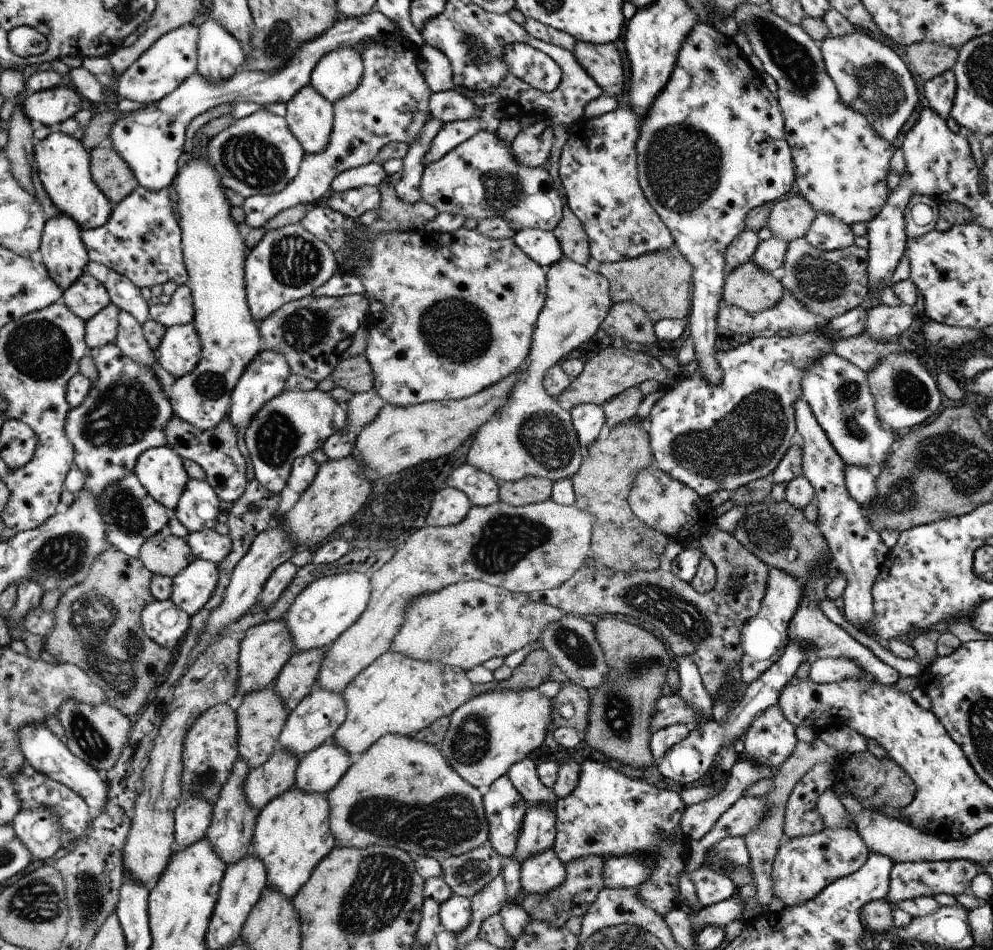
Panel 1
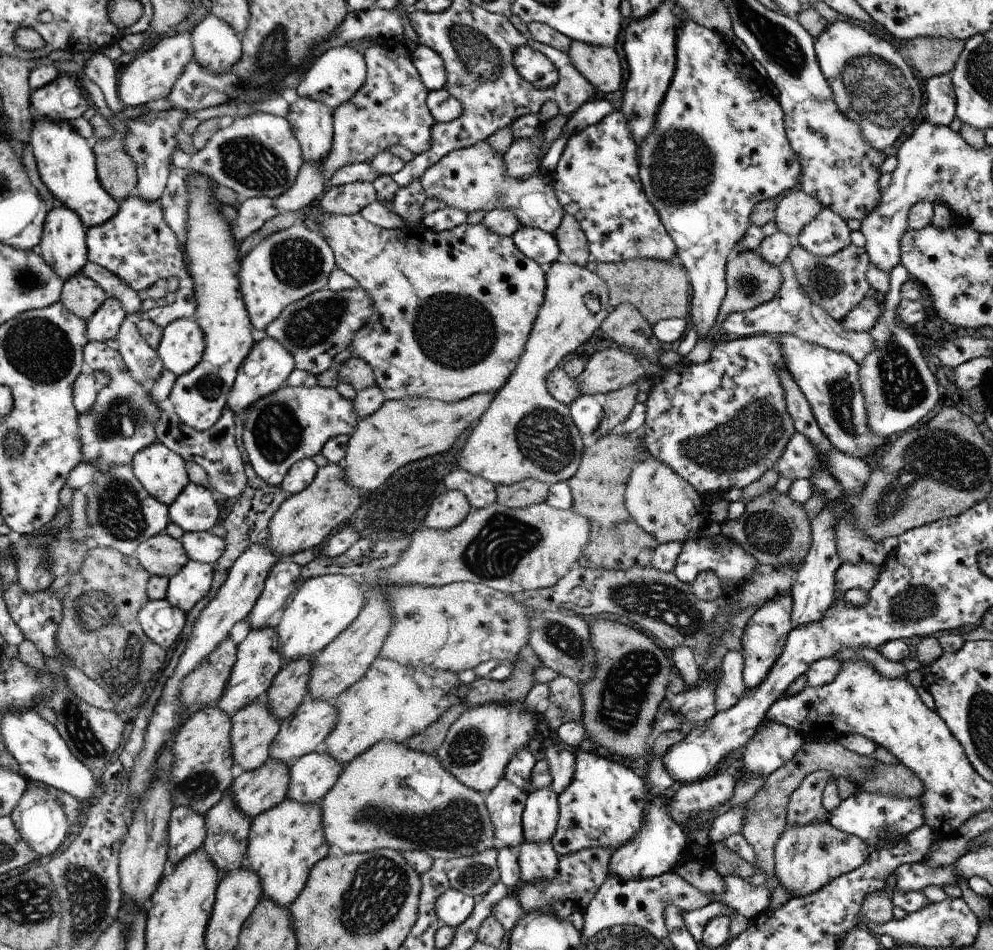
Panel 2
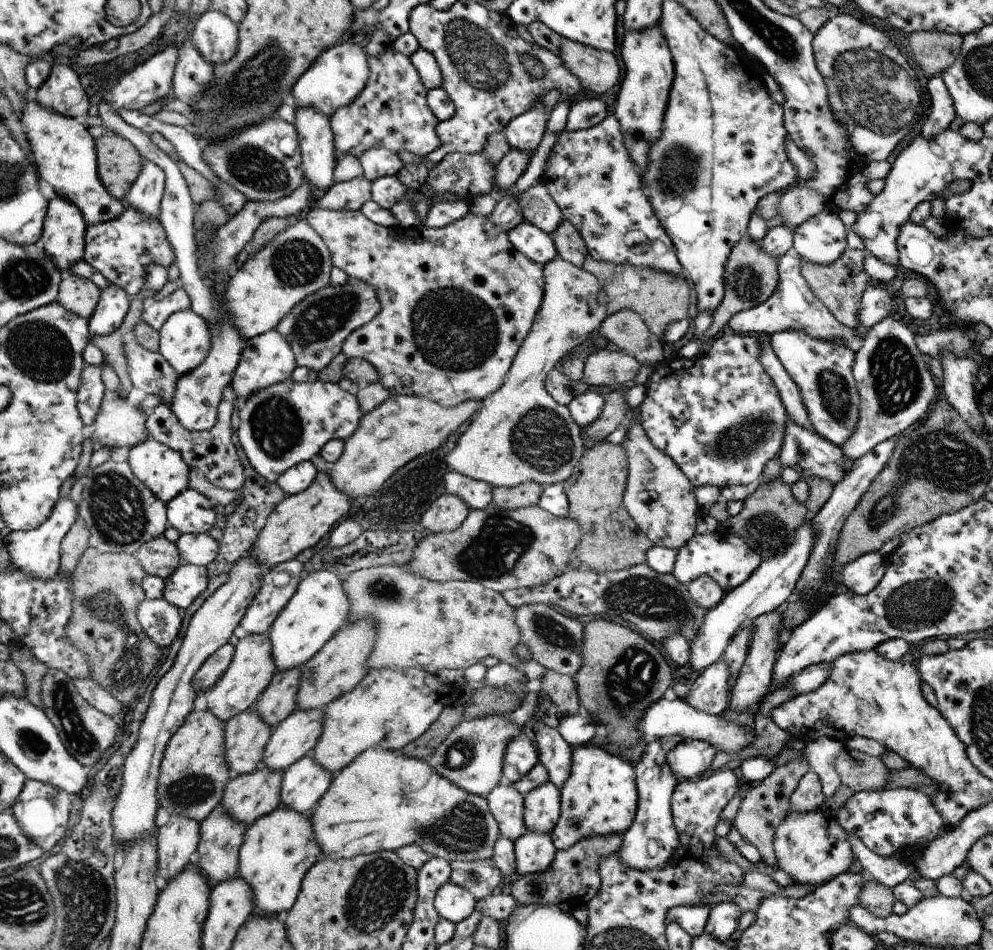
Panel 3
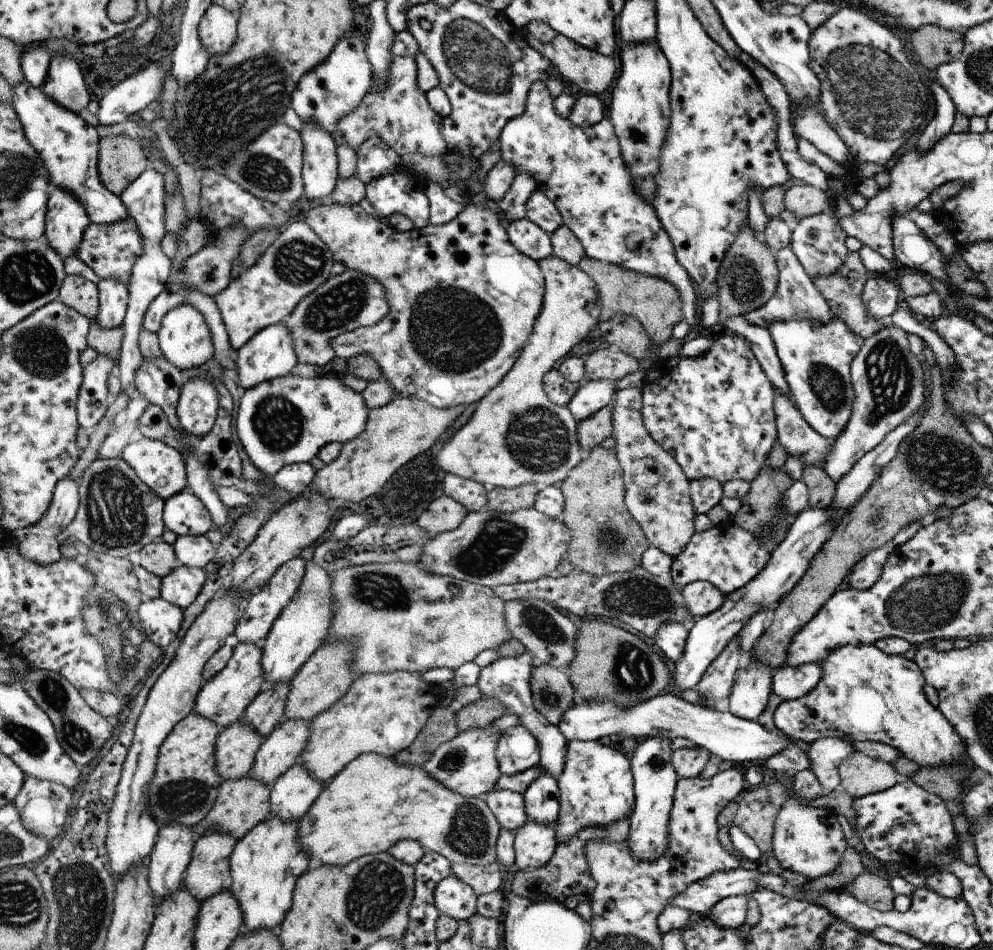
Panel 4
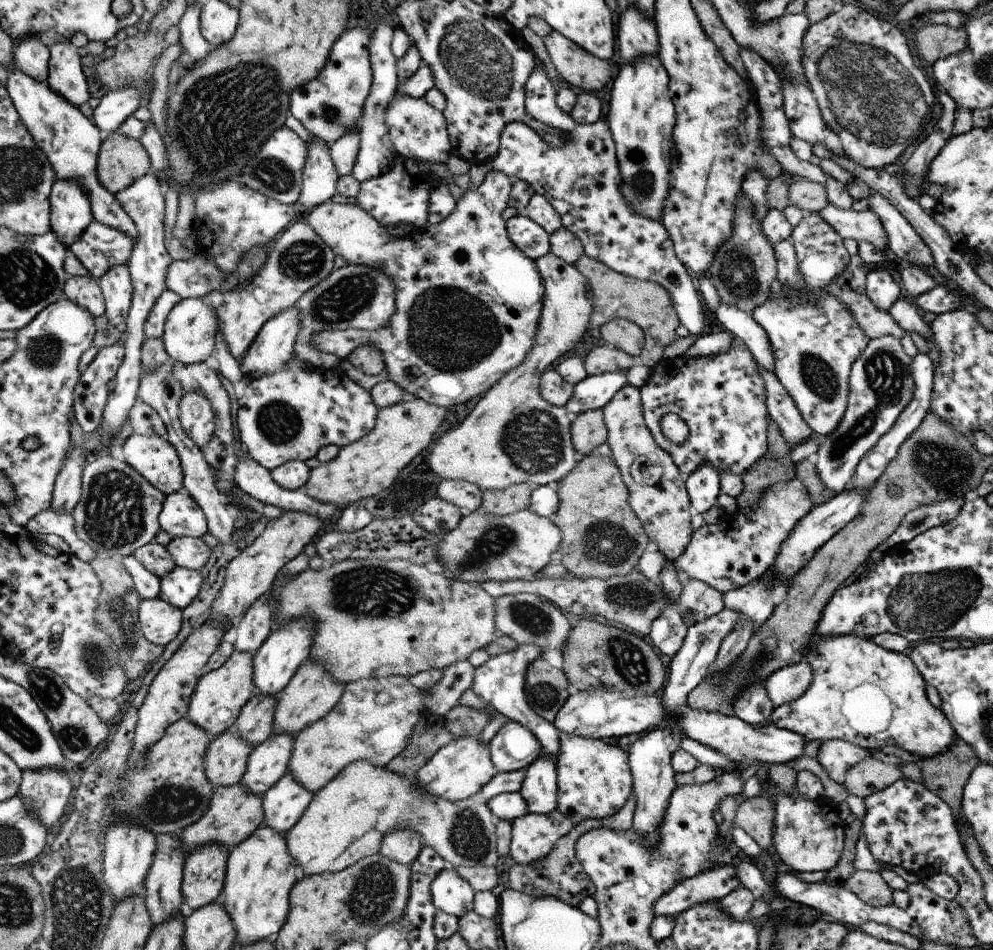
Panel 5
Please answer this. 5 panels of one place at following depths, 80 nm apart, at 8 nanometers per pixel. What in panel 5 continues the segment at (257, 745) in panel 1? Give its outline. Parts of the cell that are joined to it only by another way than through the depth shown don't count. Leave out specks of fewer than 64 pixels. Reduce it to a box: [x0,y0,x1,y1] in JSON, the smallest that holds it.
[206,729,253,788]

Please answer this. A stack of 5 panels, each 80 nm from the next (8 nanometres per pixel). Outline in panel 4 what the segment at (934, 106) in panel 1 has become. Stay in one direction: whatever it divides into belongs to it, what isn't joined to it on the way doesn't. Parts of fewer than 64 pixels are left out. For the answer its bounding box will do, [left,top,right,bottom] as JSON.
[916,82,957,152]

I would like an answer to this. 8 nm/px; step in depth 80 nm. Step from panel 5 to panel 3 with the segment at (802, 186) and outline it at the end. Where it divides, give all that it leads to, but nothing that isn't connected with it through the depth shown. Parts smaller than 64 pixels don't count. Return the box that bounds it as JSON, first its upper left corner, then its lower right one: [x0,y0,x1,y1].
[778,186,825,232]

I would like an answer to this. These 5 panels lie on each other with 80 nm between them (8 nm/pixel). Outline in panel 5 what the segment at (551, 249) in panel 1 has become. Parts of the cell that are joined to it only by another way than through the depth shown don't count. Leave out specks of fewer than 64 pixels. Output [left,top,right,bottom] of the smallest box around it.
[505,215,552,261]

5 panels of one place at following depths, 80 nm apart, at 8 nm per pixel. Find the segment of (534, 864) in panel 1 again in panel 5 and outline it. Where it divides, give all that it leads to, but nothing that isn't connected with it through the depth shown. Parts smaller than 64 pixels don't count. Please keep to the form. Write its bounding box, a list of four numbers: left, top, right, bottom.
[510,810,574,864]

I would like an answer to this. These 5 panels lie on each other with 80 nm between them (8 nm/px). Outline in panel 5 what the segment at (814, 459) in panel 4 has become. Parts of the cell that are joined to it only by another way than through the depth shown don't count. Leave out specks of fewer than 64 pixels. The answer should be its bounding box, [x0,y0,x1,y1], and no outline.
[756,362,814,448]

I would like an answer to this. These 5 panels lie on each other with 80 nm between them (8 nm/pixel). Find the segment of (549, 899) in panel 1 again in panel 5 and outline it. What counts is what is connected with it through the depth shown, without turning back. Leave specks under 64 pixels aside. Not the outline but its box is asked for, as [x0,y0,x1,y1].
[508,796,636,907]

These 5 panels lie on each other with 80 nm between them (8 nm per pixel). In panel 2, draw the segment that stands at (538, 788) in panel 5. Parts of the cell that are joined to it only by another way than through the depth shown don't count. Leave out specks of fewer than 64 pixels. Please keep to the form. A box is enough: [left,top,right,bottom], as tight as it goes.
[525,787,559,842]

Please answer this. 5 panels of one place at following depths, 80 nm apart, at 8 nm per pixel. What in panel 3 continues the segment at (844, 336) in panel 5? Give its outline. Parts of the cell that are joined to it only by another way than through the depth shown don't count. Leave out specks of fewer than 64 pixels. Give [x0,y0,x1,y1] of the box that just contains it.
[770,208,860,448]

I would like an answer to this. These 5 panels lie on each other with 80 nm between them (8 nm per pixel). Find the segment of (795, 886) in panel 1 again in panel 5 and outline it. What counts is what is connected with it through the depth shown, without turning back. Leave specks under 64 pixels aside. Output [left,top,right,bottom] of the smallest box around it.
[773,793,846,872]

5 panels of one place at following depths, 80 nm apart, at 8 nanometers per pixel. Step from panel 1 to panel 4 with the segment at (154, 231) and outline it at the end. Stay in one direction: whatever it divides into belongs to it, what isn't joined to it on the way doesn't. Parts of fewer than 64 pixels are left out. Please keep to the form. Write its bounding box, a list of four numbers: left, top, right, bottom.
[76,218,144,287]

